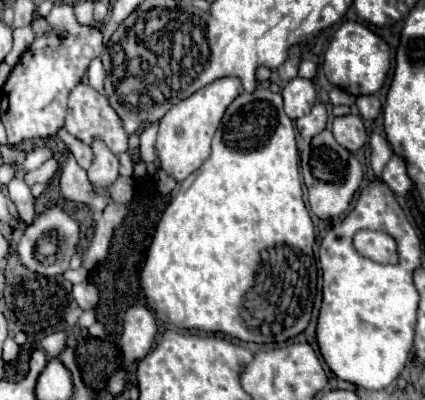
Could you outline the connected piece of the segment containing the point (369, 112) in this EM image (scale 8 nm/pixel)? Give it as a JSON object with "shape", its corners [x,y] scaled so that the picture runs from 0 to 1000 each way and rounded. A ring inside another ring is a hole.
{"shape":[[[882,235],[868,240],[845,240],[840,245],[840,270],[859,300],[882,300],[896,285],[896,255]]]}

